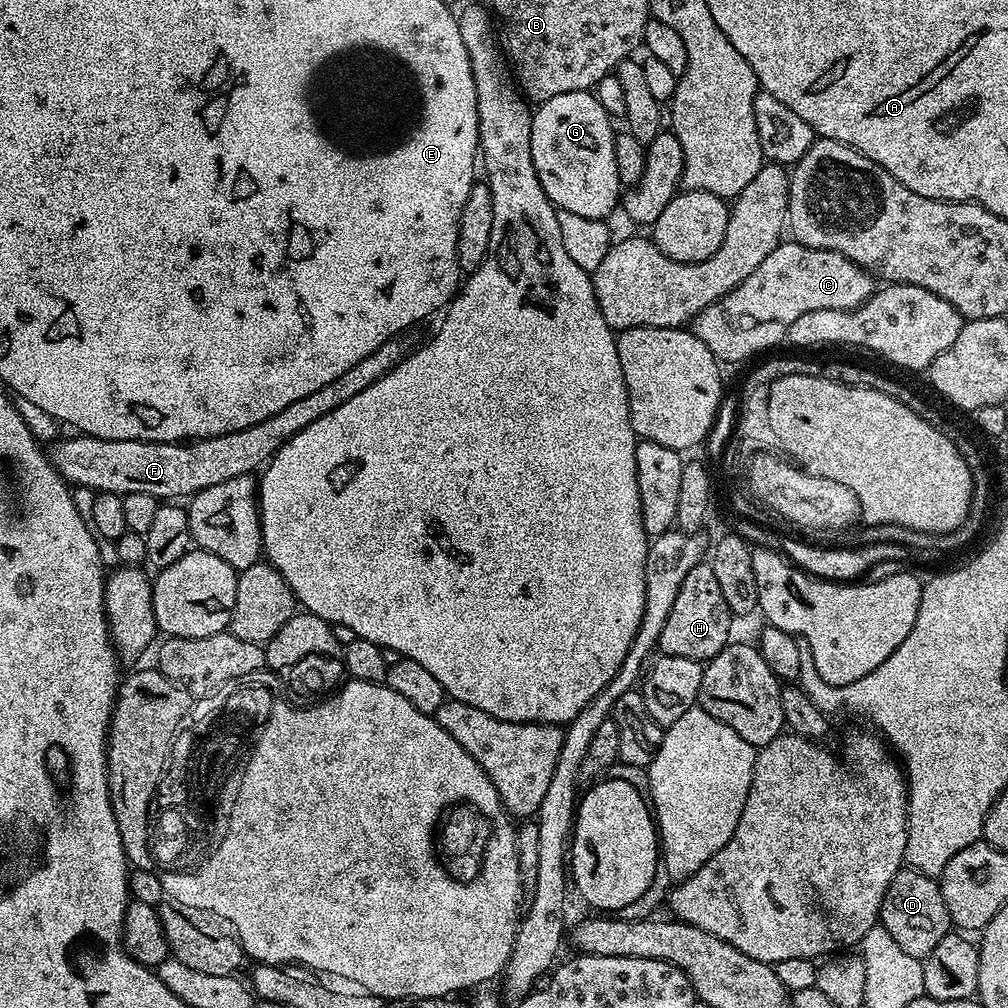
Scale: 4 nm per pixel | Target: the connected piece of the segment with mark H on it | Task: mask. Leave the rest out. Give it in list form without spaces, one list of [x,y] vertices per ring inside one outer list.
[[[701,562],[686,574],[682,590],[678,590],[678,598],[674,598],[670,618],[666,618],[666,626],[662,626],[659,651],[665,656],[694,658],[701,662],[713,660],[730,643],[728,635],[732,632],[732,623],[732,611],[726,606],[726,598],[722,598],[711,563]]]

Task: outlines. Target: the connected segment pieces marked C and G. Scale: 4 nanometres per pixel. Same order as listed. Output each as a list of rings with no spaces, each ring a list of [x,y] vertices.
[[[781,242],[777,248],[770,251],[770,254],[763,259],[762,264],[744,282],[742,282],[736,289],[730,290],[722,299],[715,301],[712,305],[706,306],[690,324],[690,330],[695,334],[704,345],[710,349],[716,356],[716,359],[723,362],[725,365],[736,364],[739,360],[748,360],[751,356],[756,356],[759,352],[764,352],[767,348],[775,346],[779,340],[783,341],[788,335],[790,326],[794,326],[794,322],[798,322],[798,318],[802,318],[802,314],[810,314],[810,310],[846,310],[847,312],[852,308],[861,308],[866,303],[874,291],[874,277],[871,272],[860,268],[854,262],[850,262],[850,258],[846,258],[842,254],[838,254],[834,250],[826,250],[825,248],[811,248],[805,244],[797,244],[795,242]]]
[[[591,91],[558,94],[558,98],[543,101],[532,113],[530,130],[530,154],[534,158],[534,170],[542,190],[559,210],[570,210],[582,218],[607,221],[612,211],[617,211],[622,200],[622,185],[618,178],[615,142],[617,133],[612,132],[613,117],[597,102]]]

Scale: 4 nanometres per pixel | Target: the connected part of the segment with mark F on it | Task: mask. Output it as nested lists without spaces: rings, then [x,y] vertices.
[[[404,338],[387,340],[378,346],[378,350],[374,350],[374,354],[362,358],[358,366],[350,366],[342,378],[334,378],[334,382],[322,386],[322,390],[314,390],[314,394],[306,394],[306,398],[298,398],[298,402],[290,402],[286,410],[246,430],[205,440],[170,444],[159,444],[153,440],[107,440],[97,436],[72,434],[69,440],[60,438],[51,445],[50,459],[56,467],[56,473],[67,480],[69,485],[90,488],[95,493],[116,492],[119,496],[150,494],[161,502],[172,502],[180,498],[176,496],[191,498],[210,486],[218,486],[222,482],[230,482],[230,478],[247,476],[263,469],[272,455],[288,443],[290,438],[294,438],[294,434],[306,430],[310,422],[318,422],[318,418],[330,414],[330,410],[342,406],[342,402],[354,398],[354,394],[362,394],[366,386],[378,382],[378,378],[401,364],[408,357],[409,351],[410,345]]]

